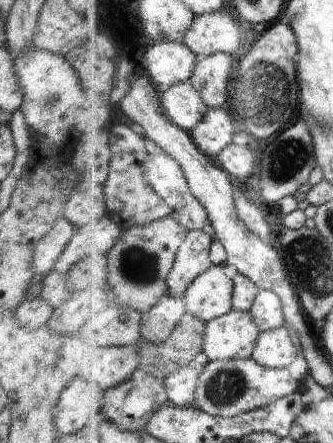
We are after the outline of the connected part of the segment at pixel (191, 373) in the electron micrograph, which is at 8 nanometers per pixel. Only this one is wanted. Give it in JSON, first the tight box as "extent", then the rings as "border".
{"extent":[166,352,211,407],"border":[[[203,352],[195,361],[191,361],[189,366],[166,378],[170,403],[181,407],[195,406],[200,378],[204,376],[211,361],[209,355]]]}

